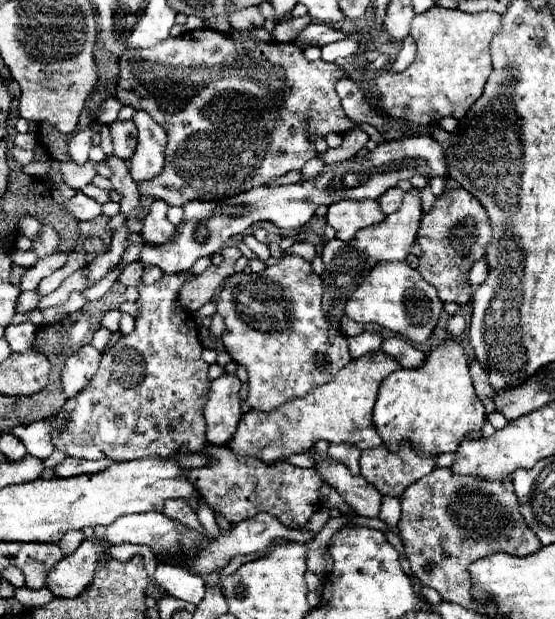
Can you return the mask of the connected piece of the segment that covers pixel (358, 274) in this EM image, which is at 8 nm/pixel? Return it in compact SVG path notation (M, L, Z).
M413 189L409 193L403 195L403 203L399 207L399 211L387 215L381 223L361 229L351 241L327 241L323 245L323 283L325 283L325 293L323 293L323 305L325 305L325 319L329 319L329 339L333 339L333 335L341 333L341 317L345 315L345 303L349 293L353 293L353 287L357 287L357 283L361 283L361 277L367 275L377 263L381 261L407 261L409 253L411 253L411 245L417 239L417 229L419 229L419 221L421 221L421 199L419 199L419 191Z

